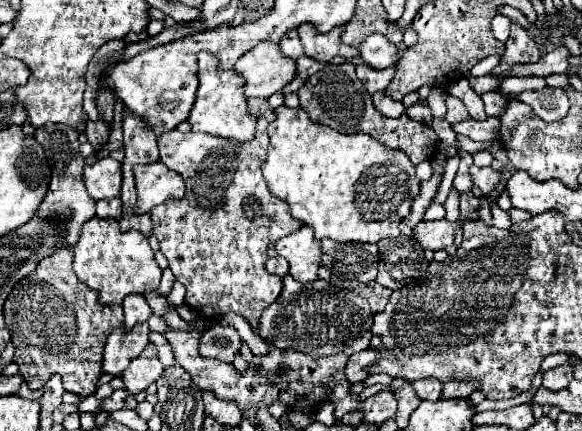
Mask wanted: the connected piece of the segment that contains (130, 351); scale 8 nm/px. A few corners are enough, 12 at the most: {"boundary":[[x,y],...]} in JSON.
{"boundary":[[147,323],[115,329],[105,343],[103,373],[119,377],[149,343]]}

